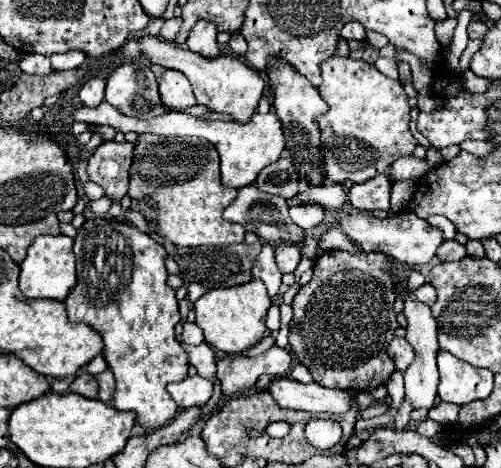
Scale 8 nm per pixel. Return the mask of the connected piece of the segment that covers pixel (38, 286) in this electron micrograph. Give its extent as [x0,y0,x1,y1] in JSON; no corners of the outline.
[20,236,76,300]

